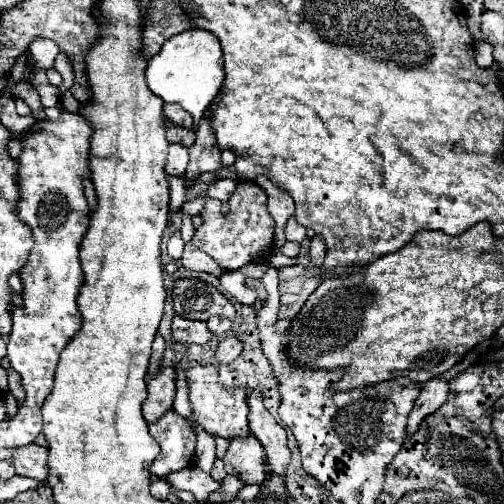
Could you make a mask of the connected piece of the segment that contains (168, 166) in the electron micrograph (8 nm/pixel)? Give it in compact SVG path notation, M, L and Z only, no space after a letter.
M170 144L166 164L164 164L166 174L168 176L182 176L186 166L188 166L188 148L178 146L178 144Z

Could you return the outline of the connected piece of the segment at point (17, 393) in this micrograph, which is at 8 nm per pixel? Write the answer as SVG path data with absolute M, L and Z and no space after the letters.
M8 370L8 386L10 386L10 392L12 392L12 396L18 400L18 404L24 400L24 388L22 388L22 384L20 384L20 378L18 378L18 374L14 372L14 370Z

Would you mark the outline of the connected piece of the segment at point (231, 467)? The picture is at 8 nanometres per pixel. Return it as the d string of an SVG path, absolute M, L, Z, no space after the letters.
M248 434L246 438L232 438L224 456L224 470L228 474L240 476L246 484L262 482L266 478L262 456L262 444L254 438L254 434Z

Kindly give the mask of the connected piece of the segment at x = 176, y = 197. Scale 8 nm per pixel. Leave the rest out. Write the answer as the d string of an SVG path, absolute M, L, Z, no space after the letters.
M170 178L170 214L178 212L186 200L186 184L182 178Z

